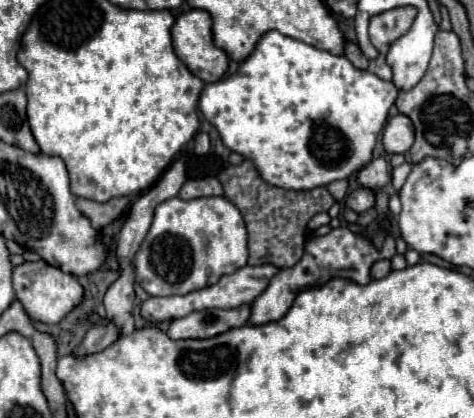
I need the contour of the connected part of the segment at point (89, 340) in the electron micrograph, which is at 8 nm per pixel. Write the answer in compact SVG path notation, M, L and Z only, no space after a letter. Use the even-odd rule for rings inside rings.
M102 323L98 327L92 327L86 331L84 339L74 347L72 355L76 357L86 357L92 353L104 351L110 343L114 343L118 337L118 327L112 323Z

